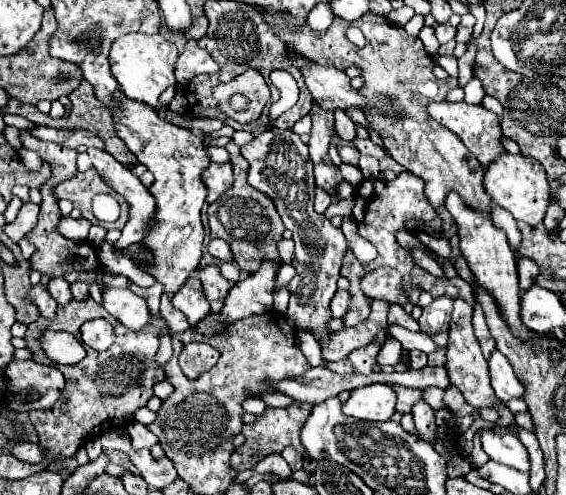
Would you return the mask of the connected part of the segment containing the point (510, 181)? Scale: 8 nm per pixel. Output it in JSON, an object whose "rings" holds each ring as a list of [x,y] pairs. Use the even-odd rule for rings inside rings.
{"rings":[[[502,155],[496,163],[490,163],[484,173],[484,189],[490,195],[492,203],[504,207],[516,221],[524,221],[532,227],[544,221],[546,207],[550,205],[550,183],[542,163],[524,155]]]}

